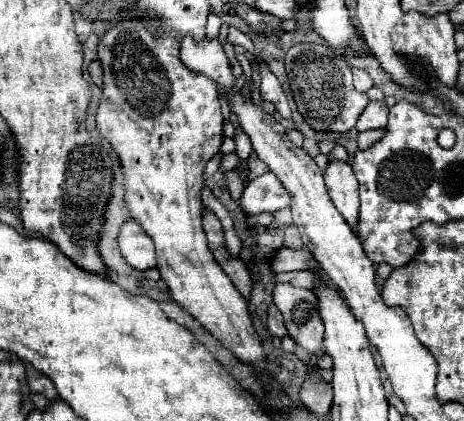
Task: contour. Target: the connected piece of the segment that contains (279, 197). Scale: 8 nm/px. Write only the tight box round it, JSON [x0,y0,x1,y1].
[240,172,290,214]

